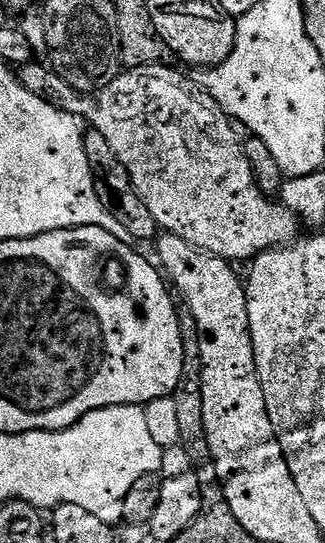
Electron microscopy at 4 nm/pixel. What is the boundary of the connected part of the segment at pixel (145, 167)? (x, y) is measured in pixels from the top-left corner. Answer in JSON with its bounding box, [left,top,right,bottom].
[16,63,299,263]

